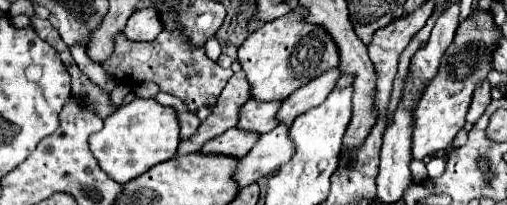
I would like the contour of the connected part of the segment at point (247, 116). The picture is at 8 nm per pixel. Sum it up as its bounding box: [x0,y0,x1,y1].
[237,99,281,135]

